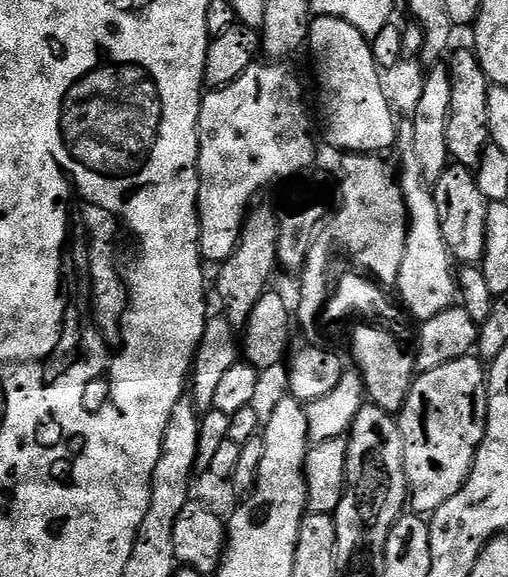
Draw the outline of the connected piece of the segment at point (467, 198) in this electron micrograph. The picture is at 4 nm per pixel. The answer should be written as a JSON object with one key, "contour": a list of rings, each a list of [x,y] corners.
{"contour":[[[453,163],[444,171],[442,178],[434,182],[434,191],[438,202],[438,218],[442,222],[442,238],[446,238],[453,261],[464,266],[479,265],[484,259],[489,201],[485,200],[482,190],[478,190],[475,175],[461,164]]]}

